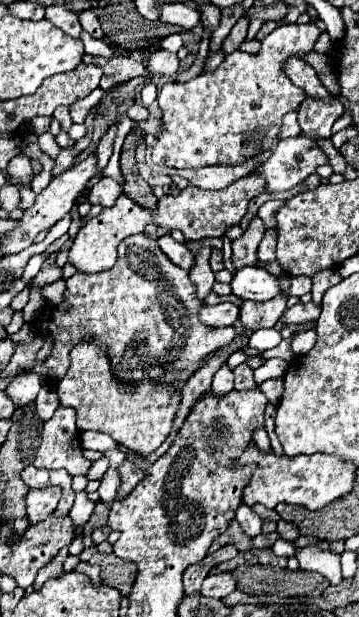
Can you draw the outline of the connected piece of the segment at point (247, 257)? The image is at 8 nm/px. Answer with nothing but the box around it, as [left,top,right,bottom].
[233,218,265,268]

